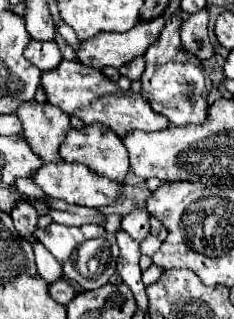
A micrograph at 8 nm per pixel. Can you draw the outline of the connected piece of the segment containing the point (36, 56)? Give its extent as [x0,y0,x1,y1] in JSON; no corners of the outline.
[25,39,61,73]

